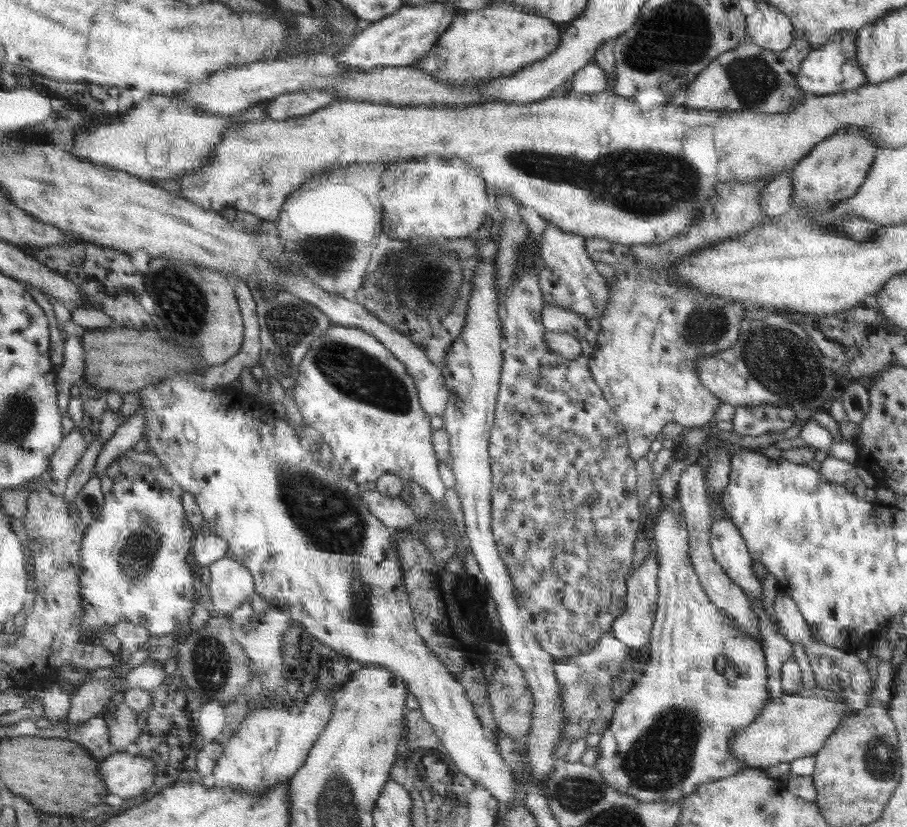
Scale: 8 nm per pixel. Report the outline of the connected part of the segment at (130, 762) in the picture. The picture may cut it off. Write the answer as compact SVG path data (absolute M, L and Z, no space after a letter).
M125 751L115 753L99 763L98 773L108 793L120 798L132 798L148 790L156 778L152 760L133 756Z

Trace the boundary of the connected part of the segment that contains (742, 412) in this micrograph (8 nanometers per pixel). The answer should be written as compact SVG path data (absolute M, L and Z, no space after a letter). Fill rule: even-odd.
M771 404L761 407L735 407L732 417L734 434L738 436L760 436L769 432L784 432L794 424L795 411Z

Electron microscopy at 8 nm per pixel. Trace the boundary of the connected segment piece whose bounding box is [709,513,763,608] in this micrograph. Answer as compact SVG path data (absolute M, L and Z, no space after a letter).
M725 513L714 521L710 529L709 545L713 552L714 560L723 568L723 571L737 584L748 596L756 599L763 608L762 604L762 581L754 576L752 570L752 558L746 546L746 541L742 538L740 531L734 522L730 522L731 516Z

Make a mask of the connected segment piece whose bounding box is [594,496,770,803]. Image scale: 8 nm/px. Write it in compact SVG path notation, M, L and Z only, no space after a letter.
M678 496L664 505L653 529L659 600L648 644L650 661L641 669L634 686L616 705L610 726L601 734L602 739L595 747L598 760L594 768L612 788L642 803L674 803L694 795L706 783L739 775L748 768L743 760L731 754L732 736L755 722L770 696L763 645L741 631L736 620L723 608L712 604L700 584L691 561L690 533Z

